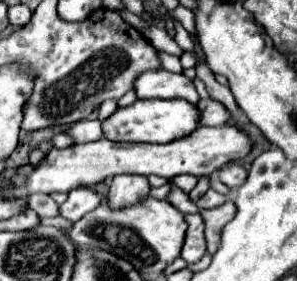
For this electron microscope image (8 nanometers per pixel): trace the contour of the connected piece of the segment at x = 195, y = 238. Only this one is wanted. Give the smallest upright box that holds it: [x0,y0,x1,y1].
[181,213,205,263]

